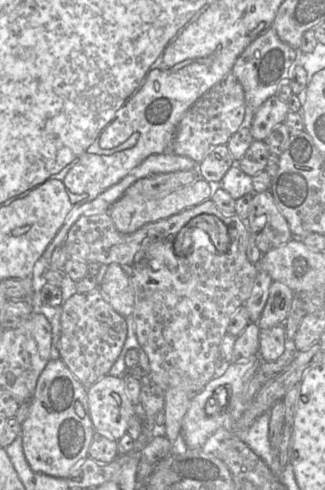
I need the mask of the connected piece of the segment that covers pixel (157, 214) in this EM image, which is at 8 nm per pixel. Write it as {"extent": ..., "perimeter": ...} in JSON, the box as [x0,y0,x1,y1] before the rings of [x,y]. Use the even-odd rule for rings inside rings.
{"extent":[108,178,219,234],"perimeter":[[[199,178],[192,184],[157,199],[132,198],[128,195],[122,195],[111,205],[108,212],[117,230],[124,234],[130,234],[147,223],[166,219],[211,199],[213,191],[218,188],[219,182],[208,182]]]}

